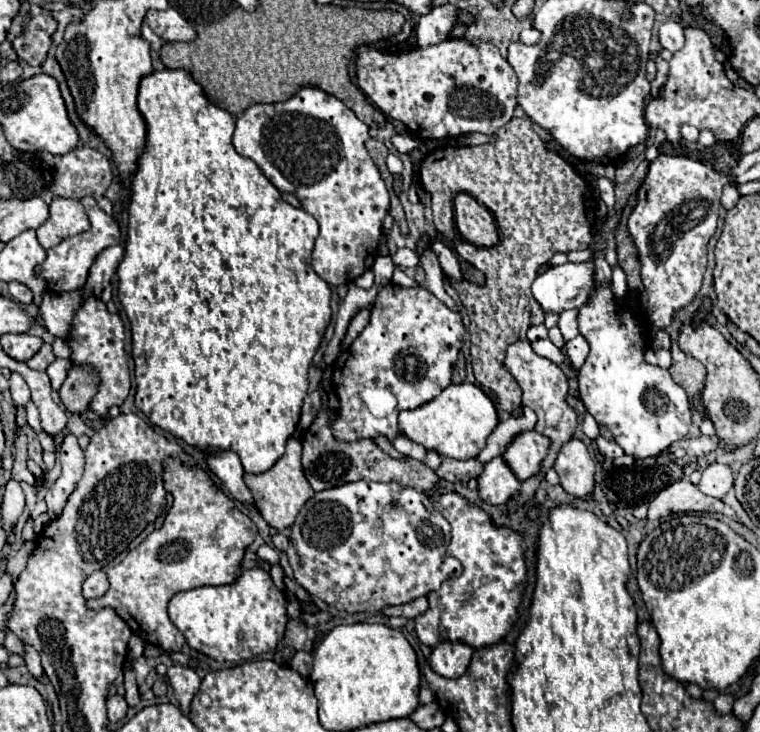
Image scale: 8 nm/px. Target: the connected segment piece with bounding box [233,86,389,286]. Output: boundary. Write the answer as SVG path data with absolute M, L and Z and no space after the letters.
M309 86L301 88L285 102L249 106L237 118L237 130L233 136L237 154L251 158L281 192L295 194L301 202L301 208L319 222L319 236L315 240L311 266L331 286L349 284L373 266L373 260L377 258L381 224L389 210L385 182L365 150L367 138L369 128L341 100Z

